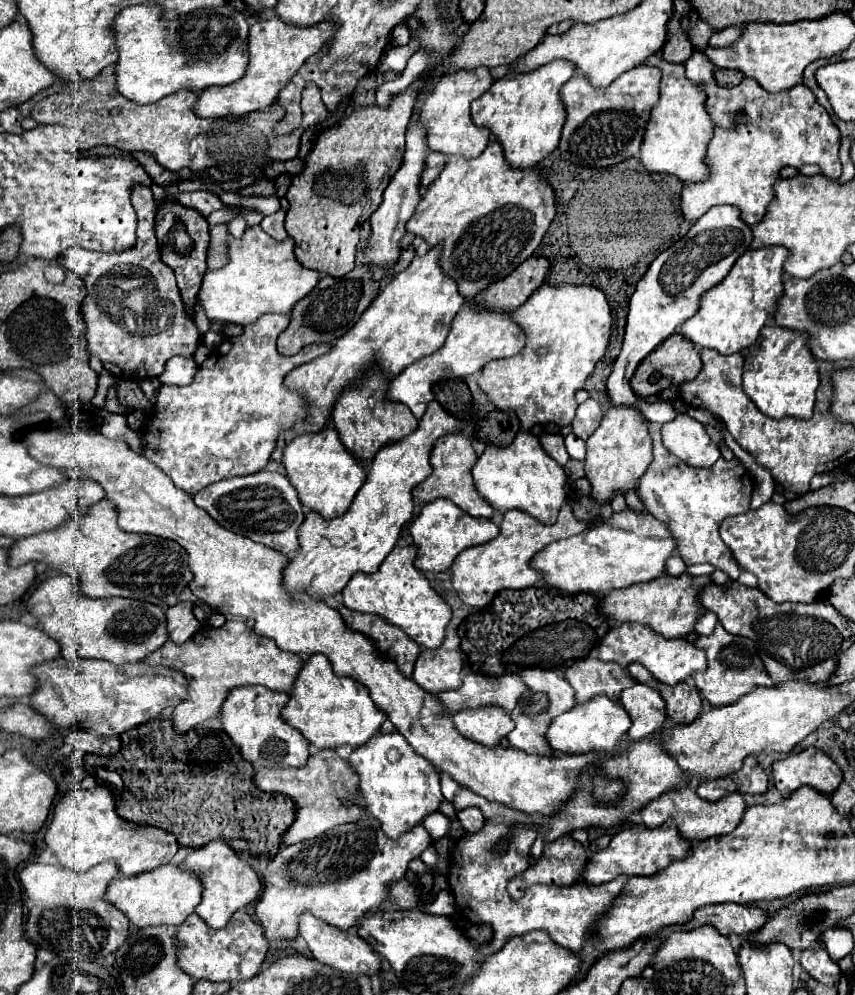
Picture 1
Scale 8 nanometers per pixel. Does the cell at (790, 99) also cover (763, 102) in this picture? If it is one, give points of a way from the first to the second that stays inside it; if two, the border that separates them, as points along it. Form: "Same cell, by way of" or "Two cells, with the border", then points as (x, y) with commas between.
Same cell, by way of (778, 102)

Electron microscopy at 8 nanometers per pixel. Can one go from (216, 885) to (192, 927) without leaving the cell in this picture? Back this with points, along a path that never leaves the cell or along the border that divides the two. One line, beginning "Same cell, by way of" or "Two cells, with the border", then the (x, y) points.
Two cells, with the border (195, 912), (212, 929), (221, 929), (228, 924), (230, 917), (236, 911), (244, 910)

